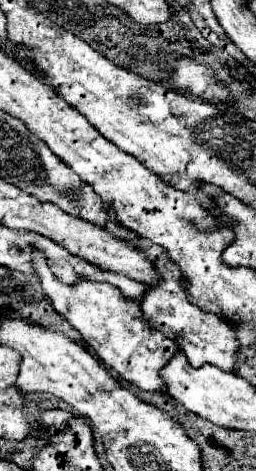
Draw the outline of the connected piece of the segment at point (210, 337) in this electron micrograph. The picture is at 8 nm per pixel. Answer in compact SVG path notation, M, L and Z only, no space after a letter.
M108 215L108 225L104 229L110 233L118 233L118 237L122 237L124 241L132 241L132 245L138 245L138 249L142 249L148 257L154 257L154 265L158 265L158 271L162 273L162 281L158 281L158 285L154 285L154 287L148 287L150 293L146 293L146 297L140 303L146 319L152 321L158 331L176 337L178 345L186 353L192 367L202 367L202 365L210 363L224 371L234 373L236 371L236 353L240 349L236 333L230 329L230 325L226 321L222 321L220 317L214 317L212 313L202 313L202 309L198 309L194 303L188 301L186 287L182 283L182 273L180 273L178 265L174 265L168 259L164 249L158 249L156 245L148 245L146 241L138 241L136 235L128 233L128 229L116 225L112 215Z

